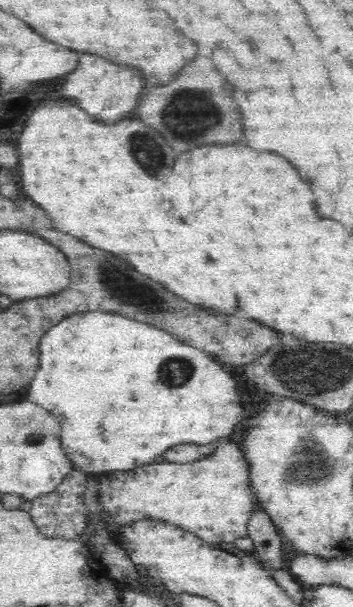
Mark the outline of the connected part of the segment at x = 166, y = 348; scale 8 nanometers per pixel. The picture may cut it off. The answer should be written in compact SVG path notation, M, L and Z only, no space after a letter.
M94 310L94 312L82 312L82 314L64 317L64 320L52 325L52 328L49 328L41 336L39 358L37 371L27 390L27 399L44 406L46 410L52 412L52 416L58 418L58 422L62 424L62 436L60 438L62 438L62 448L64 448L66 456L70 458L73 468L78 468L79 471L89 476L99 475L102 472L130 471L138 468L138 466L144 467L146 464L153 464L154 460L162 457L169 448L184 444L184 442L194 442L194 444L204 446L204 444L210 444L212 440L216 440L220 436L228 439L234 432L235 427L244 420L244 406L236 391L235 379L230 373L222 369L222 363L215 361L211 356L206 356L205 352L180 342L173 334L164 329L156 328L156 326L145 322L138 322L138 320L130 320L126 316L116 316L116 314L110 314L110 312Z

